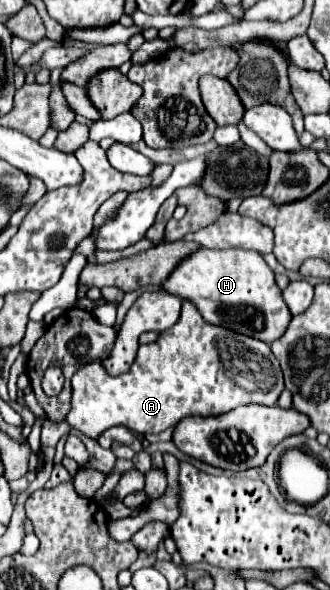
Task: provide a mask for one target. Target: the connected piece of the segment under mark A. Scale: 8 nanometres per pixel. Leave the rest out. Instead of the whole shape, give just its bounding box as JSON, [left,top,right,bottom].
[66,302,282,440]

